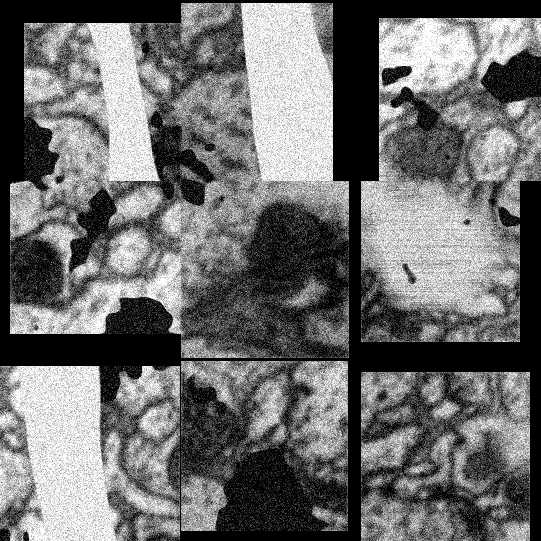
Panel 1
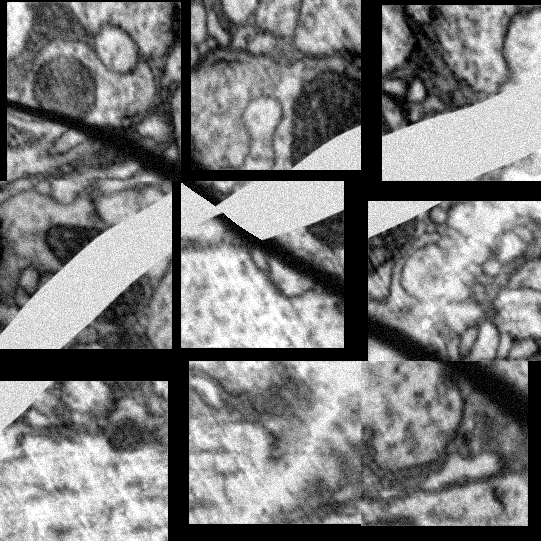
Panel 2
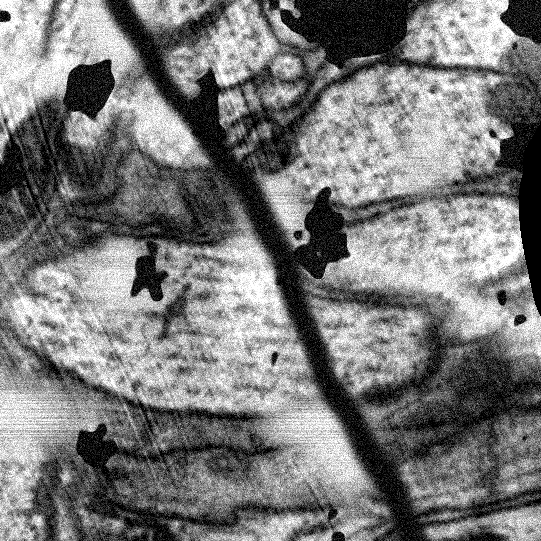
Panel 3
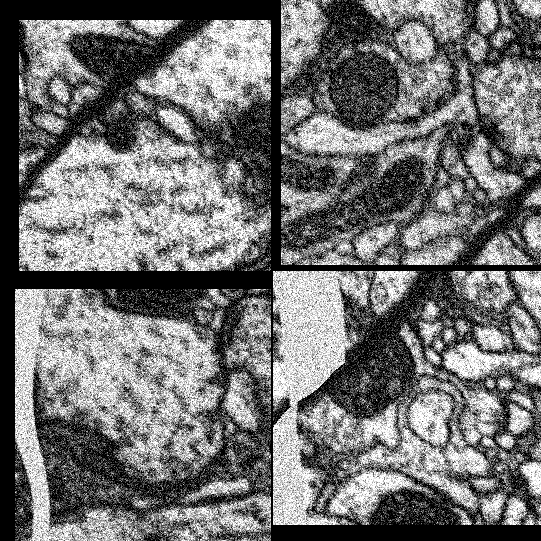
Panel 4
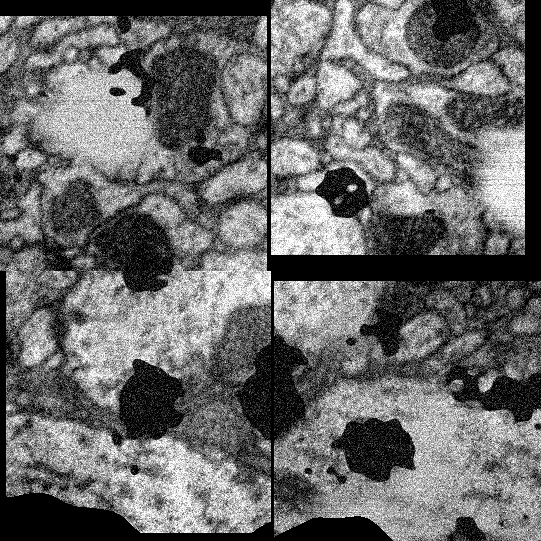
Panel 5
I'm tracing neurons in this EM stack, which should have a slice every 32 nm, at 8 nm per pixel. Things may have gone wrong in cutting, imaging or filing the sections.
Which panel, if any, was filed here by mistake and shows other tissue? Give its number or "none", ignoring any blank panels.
3

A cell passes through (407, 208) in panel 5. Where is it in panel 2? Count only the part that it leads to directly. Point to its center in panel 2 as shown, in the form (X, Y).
(35, 231)

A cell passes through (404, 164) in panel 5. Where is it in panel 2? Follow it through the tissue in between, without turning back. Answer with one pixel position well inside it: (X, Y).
(67, 184)

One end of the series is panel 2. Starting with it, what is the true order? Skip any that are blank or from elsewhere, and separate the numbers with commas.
2, 4, 1, 5

